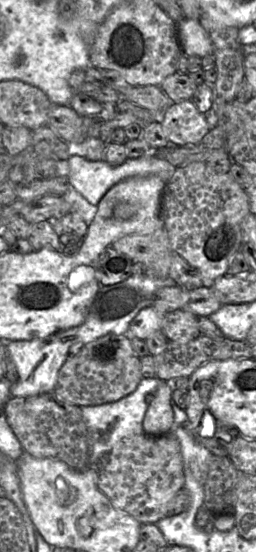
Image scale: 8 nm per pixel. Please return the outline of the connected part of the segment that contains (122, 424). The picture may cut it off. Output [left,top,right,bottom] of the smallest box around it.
[82,378,163,470]

